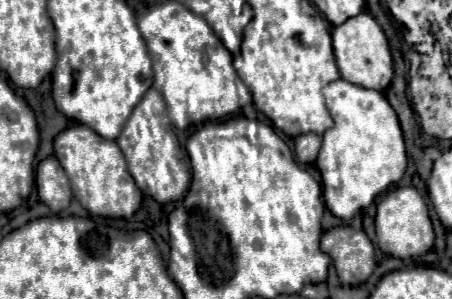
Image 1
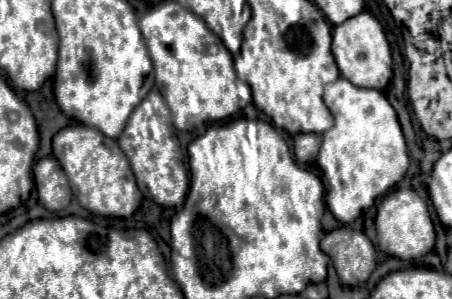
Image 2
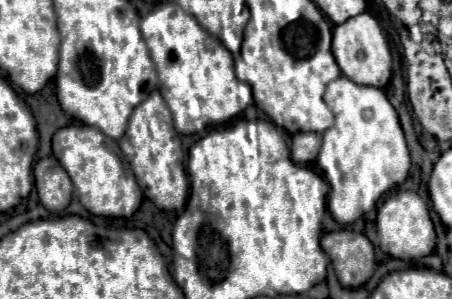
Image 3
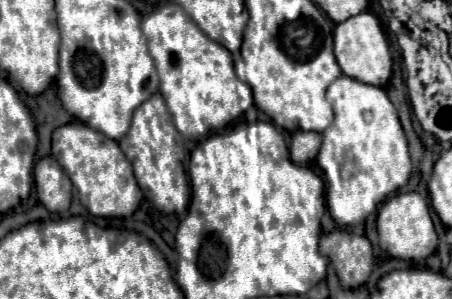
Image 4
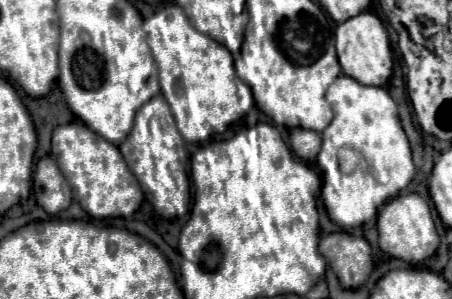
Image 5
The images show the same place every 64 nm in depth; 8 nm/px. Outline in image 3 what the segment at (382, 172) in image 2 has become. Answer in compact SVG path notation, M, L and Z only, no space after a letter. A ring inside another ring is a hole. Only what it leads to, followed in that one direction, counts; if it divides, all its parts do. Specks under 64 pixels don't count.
M340 76L326 86L324 102L334 112L336 122L324 132L318 166L330 186L328 210L338 224L346 226L374 210L386 192L408 178L410 154L398 114L384 90L362 86Z

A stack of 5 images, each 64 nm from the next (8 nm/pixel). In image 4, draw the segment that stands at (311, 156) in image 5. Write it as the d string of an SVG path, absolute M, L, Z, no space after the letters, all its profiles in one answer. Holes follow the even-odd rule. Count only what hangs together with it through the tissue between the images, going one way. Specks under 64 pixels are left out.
M298 130L292 134L292 144L290 144L290 156L298 164L312 162L318 156L322 144L322 134L318 132L304 132Z

